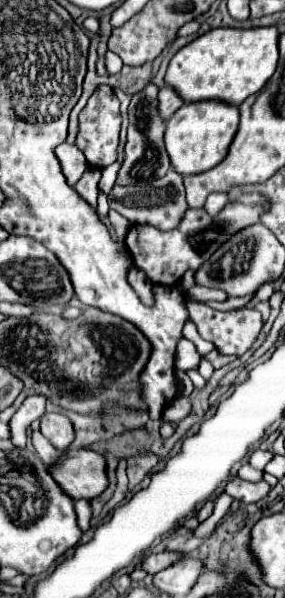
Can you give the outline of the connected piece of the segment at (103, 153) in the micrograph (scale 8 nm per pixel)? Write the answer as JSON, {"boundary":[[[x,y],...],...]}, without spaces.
{"boundary":[[[98,85],[80,113],[80,131],[76,137],[76,145],[82,149],[82,153],[86,155],[92,167],[104,169],[116,161],[118,133],[120,133],[120,123],[122,123],[118,107],[120,107],[120,101],[114,95],[114,89],[110,85]]]}

